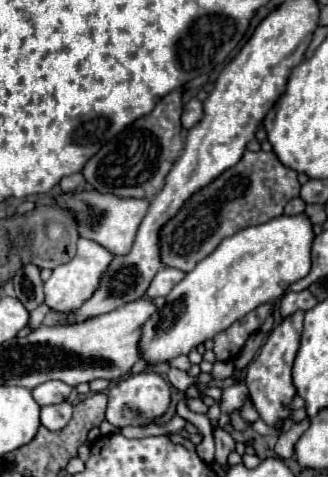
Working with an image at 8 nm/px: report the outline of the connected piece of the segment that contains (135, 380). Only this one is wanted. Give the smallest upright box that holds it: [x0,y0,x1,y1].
[107,370,169,428]

